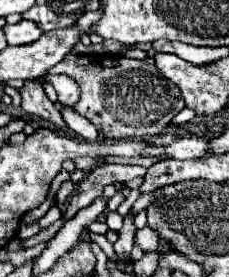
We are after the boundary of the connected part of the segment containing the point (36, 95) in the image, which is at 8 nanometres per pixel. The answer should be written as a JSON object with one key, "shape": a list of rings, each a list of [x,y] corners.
{"shape":[[[29,80],[25,82],[25,86],[21,88],[21,98],[23,104],[21,108],[31,116],[31,118],[41,118],[45,122],[55,124],[57,128],[67,128],[65,120],[61,116],[57,116],[53,102],[47,98],[47,94],[43,92],[43,86],[39,80]]]}

